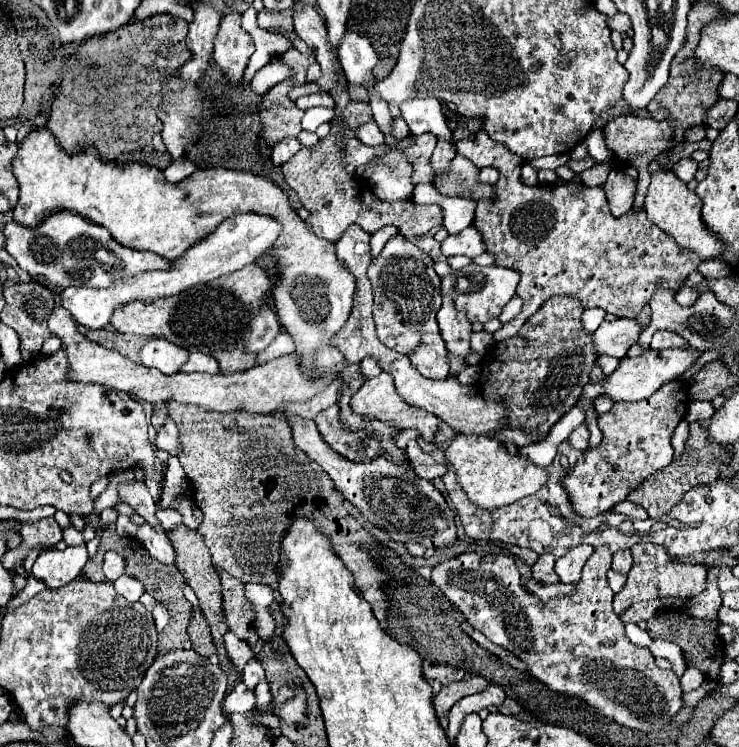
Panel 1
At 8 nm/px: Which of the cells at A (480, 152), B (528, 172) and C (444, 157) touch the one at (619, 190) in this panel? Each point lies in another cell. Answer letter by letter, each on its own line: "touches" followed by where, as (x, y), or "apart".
A: touches (609, 206)
B: apart
C: apart

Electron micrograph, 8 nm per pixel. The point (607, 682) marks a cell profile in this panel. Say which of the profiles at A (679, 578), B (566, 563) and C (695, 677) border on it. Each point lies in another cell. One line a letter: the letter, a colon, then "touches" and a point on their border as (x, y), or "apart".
A: touches (612, 606)
B: touches (584, 565)
C: touches (680, 684)

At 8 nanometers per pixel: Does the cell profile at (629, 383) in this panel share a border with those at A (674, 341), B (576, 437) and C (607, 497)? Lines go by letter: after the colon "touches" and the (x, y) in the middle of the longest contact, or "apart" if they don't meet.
A: touches (668, 348)
B: apart
C: touches (645, 398)

